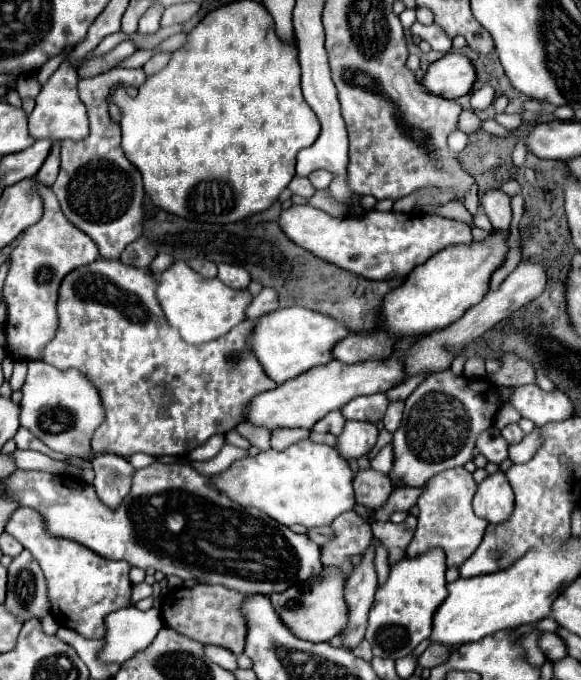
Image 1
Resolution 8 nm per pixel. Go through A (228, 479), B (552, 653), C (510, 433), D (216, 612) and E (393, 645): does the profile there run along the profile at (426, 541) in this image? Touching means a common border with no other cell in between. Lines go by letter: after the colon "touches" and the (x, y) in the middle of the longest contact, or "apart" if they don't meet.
A: apart
B: apart
C: apart
D: apart
E: touches (429, 550)

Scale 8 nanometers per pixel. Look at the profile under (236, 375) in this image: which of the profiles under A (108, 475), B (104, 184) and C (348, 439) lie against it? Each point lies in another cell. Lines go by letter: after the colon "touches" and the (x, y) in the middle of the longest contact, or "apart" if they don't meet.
A: touches (117, 454)
B: touches (108, 259)
C: apart

